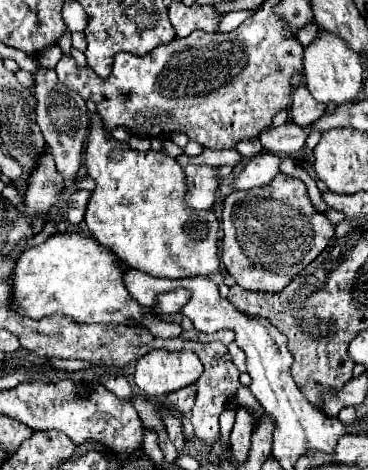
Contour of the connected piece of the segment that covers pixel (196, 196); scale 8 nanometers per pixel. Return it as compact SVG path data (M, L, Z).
M186 165L188 195L186 203L194 209L210 209L216 201L216 189L220 179L216 179L214 169L208 165Z

